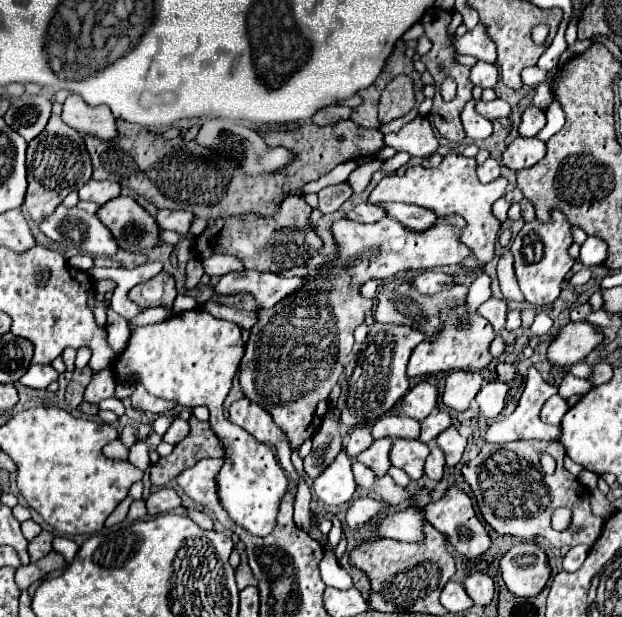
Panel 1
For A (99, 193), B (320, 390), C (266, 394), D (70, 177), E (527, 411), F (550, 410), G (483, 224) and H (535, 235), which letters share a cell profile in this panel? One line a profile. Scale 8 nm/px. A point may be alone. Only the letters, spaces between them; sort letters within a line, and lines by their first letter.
A
B C
D
E
F
G
H

